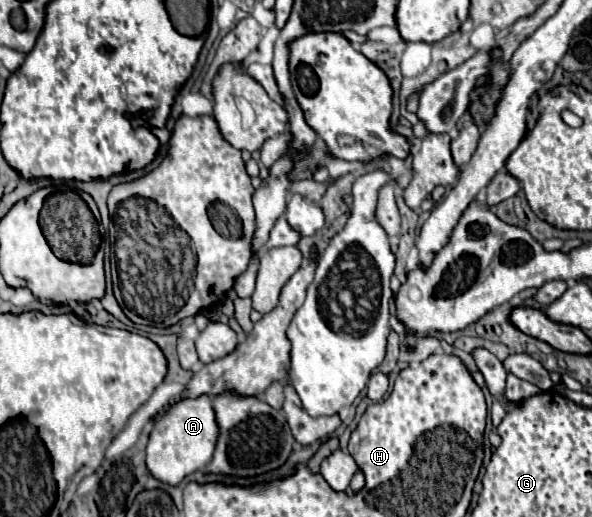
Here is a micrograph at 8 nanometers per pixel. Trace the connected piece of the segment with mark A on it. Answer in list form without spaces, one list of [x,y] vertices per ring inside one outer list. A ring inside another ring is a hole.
[[[199,396],[195,400],[183,400],[171,406],[161,418],[157,418],[147,444],[147,470],[153,478],[163,484],[177,486],[185,476],[203,470],[213,456],[217,442],[217,422],[209,396]]]

